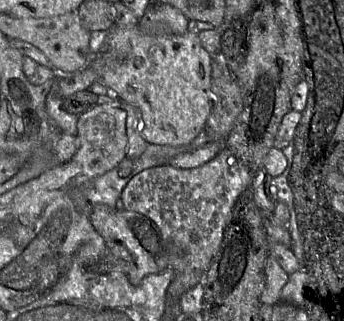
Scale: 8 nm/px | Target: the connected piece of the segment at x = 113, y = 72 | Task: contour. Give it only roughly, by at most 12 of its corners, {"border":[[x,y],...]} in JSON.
{"border":[[114,26],[100,76],[148,144],[187,145],[214,105],[198,33]]}

